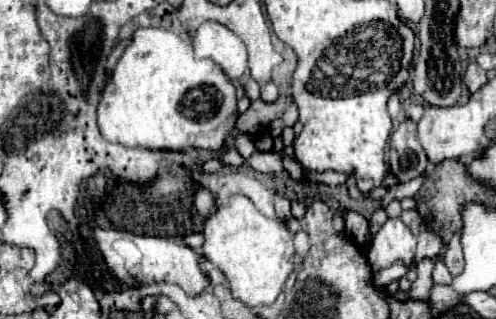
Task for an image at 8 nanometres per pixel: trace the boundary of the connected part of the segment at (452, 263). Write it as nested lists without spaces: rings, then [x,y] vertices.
[[[460,231],[454,234],[451,242],[449,242],[449,246],[447,246],[445,258],[443,258],[445,266],[449,268],[449,272],[451,272],[453,276],[457,276],[459,272],[463,272],[463,250],[461,250],[461,242],[459,242],[459,240],[461,240],[460,236]]]

